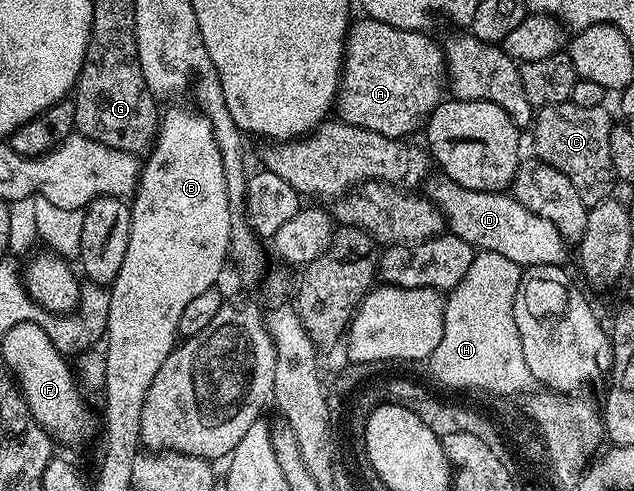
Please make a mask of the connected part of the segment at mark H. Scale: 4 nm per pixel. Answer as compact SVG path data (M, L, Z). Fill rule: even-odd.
M478 251L463 282L448 293L445 302L443 338L431 357L433 372L442 384L453 388L482 388L508 396L510 389L535 383L523 358L523 346L513 317L513 303L521 281L522 269L503 254Z

